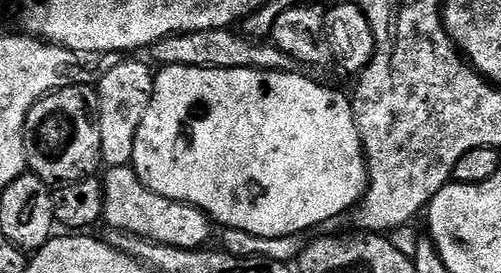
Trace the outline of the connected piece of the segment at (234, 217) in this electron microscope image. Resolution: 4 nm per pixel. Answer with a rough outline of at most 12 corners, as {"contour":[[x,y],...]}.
{"contour":[[165,66],[130,164],[284,239],[368,189],[352,101]]}

